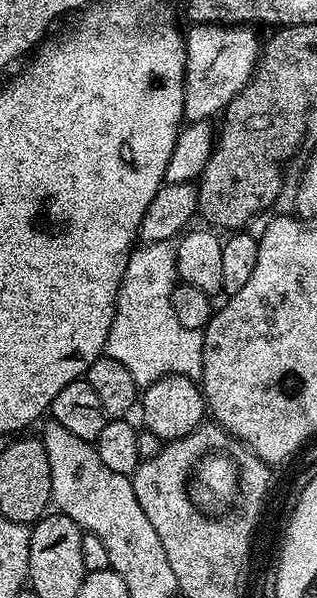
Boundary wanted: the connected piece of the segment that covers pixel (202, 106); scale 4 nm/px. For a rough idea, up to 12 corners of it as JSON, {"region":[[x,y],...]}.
{"region":[[249,24],[184,33],[184,119],[207,122],[247,86],[262,37]]}

